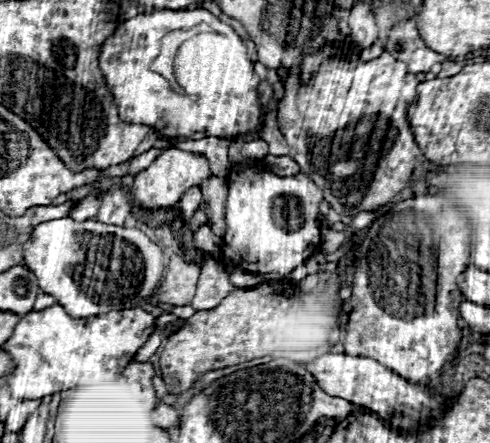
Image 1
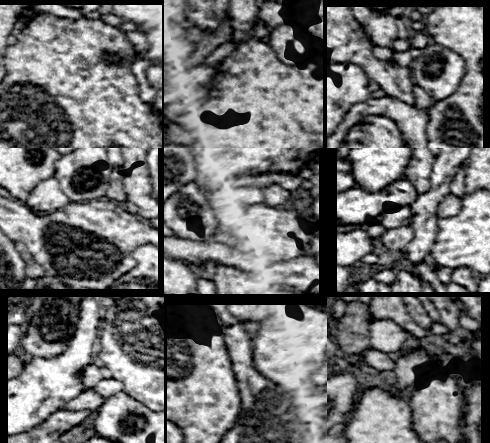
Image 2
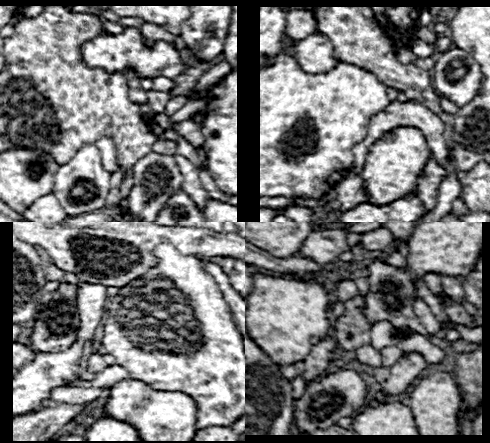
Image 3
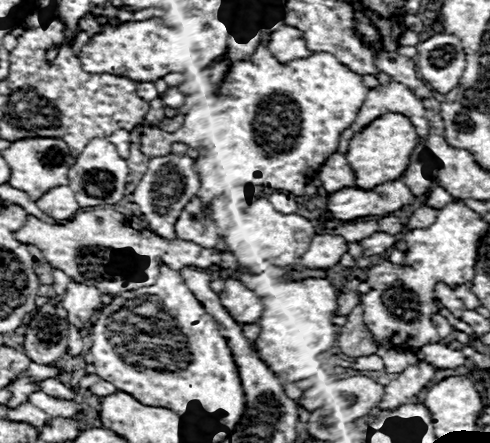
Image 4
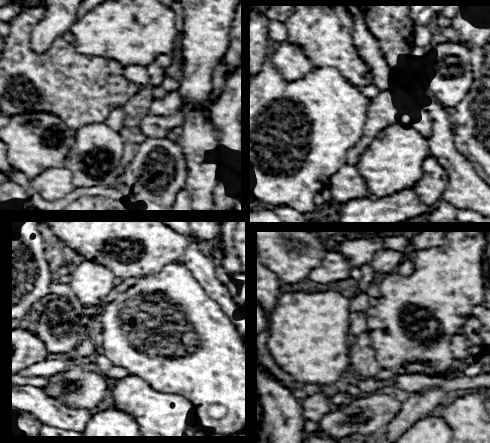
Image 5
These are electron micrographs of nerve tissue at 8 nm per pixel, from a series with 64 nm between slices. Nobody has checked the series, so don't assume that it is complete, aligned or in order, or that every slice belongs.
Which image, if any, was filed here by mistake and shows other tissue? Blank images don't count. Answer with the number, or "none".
1

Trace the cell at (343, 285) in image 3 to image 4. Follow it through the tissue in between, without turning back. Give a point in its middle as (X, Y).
(347, 302)

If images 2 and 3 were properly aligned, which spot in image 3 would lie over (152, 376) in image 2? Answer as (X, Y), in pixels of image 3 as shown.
(158, 359)

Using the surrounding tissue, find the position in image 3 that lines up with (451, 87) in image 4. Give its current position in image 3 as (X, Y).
(465, 100)

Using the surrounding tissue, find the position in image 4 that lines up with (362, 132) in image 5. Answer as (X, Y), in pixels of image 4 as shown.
(356, 121)

